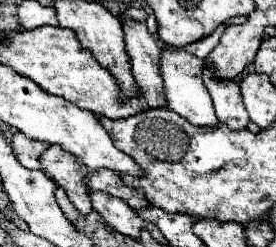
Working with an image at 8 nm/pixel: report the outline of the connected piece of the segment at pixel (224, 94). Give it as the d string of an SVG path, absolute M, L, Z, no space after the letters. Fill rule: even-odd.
M209 69L203 71L203 81L213 97L213 105L219 121L229 125L229 129L245 129L249 123L249 115L243 109L239 85L235 81L215 79Z

